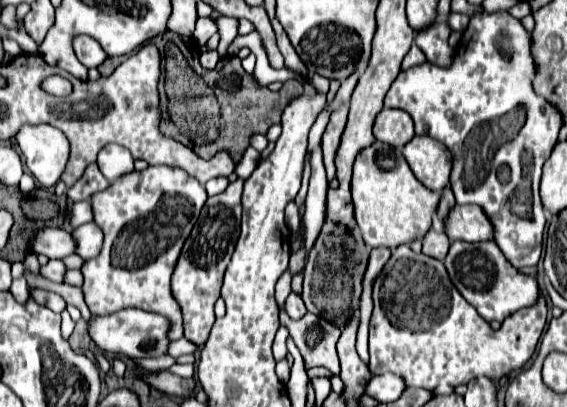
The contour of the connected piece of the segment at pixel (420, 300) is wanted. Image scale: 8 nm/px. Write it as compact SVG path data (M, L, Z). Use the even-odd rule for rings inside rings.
M399 245L373 281L369 369L373 375L395 373L407 387L423 387L429 391L439 383L451 387L465 385L479 375L501 379L521 369L535 353L547 317L541 287L539 293L537 305L509 315L495 331L453 287L441 261L413 253L409 245Z

